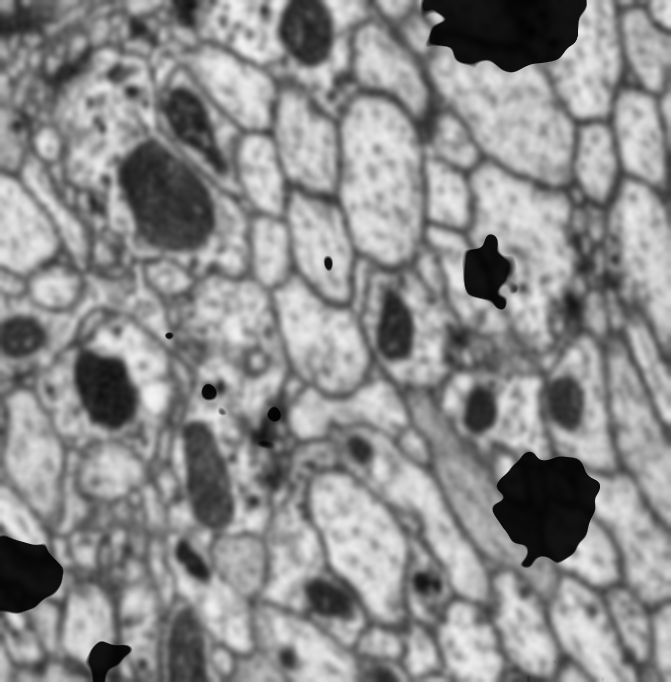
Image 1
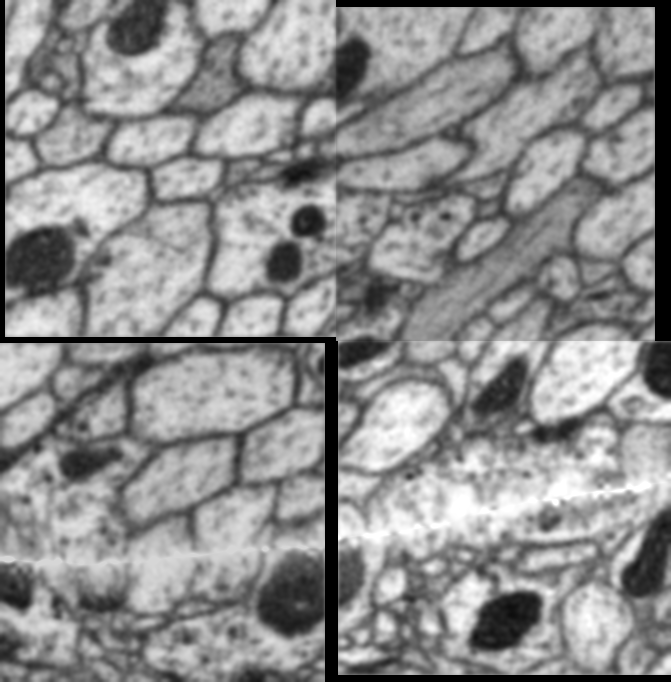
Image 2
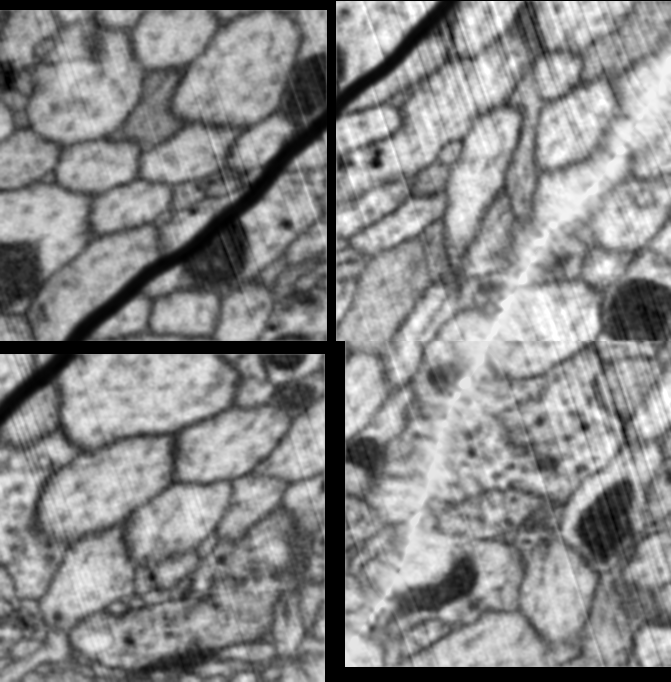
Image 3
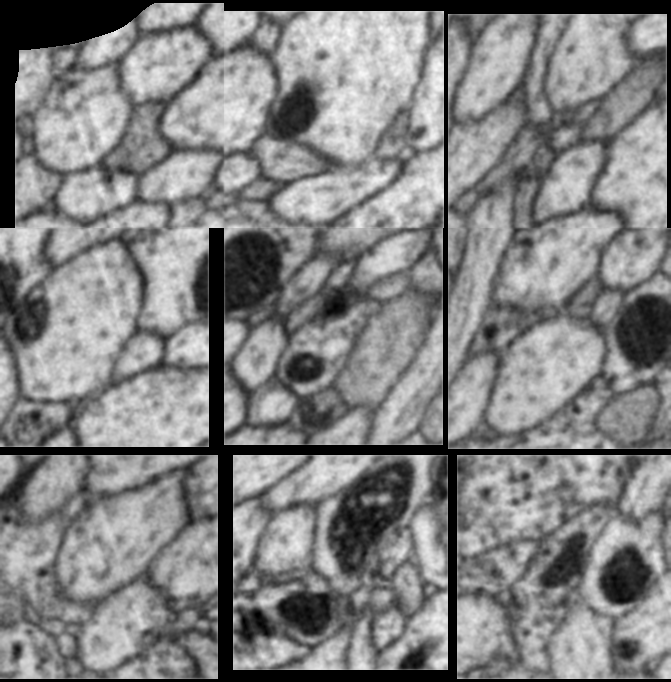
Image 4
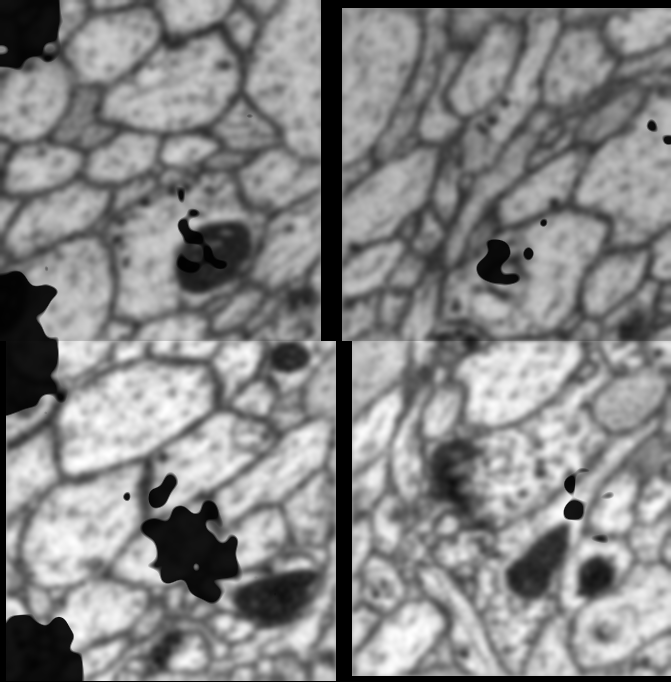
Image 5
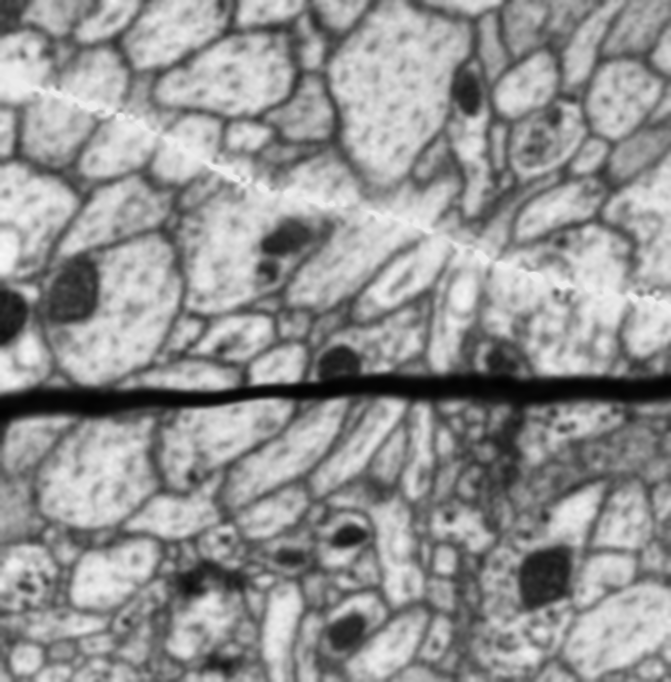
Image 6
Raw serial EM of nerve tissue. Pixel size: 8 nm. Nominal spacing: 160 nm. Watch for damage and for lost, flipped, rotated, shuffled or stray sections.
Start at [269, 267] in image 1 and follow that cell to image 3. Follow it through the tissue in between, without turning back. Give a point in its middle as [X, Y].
[256, 494]

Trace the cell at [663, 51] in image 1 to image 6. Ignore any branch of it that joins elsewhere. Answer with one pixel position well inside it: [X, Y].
[54, 133]

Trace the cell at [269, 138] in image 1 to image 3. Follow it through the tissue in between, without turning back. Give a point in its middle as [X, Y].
[180, 520]

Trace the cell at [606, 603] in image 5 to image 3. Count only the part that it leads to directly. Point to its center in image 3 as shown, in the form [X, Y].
[665, 557]

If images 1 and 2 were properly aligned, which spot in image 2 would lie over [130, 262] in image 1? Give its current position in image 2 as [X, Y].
[387, 604]

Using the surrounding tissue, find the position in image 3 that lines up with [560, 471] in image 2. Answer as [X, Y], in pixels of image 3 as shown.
[542, 412]

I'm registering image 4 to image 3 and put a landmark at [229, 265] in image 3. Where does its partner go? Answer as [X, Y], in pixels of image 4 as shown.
[262, 280]

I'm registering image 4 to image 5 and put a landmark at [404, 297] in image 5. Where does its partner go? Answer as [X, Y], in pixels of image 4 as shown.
[405, 303]

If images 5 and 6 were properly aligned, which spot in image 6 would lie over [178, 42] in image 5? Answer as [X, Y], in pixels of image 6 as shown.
[270, 11]

